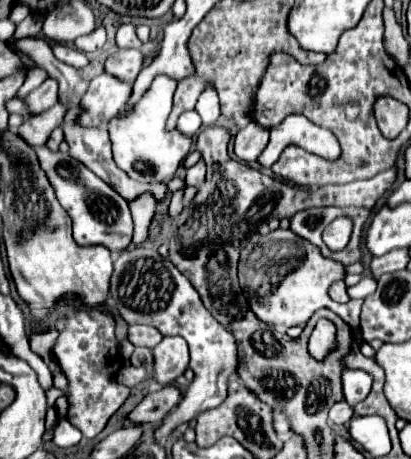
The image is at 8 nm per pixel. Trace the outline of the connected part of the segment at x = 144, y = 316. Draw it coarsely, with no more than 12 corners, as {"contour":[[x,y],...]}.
{"contour":[[155,248],[113,262],[109,296],[127,324],[183,336],[195,372],[155,430],[219,406],[235,338]]}

